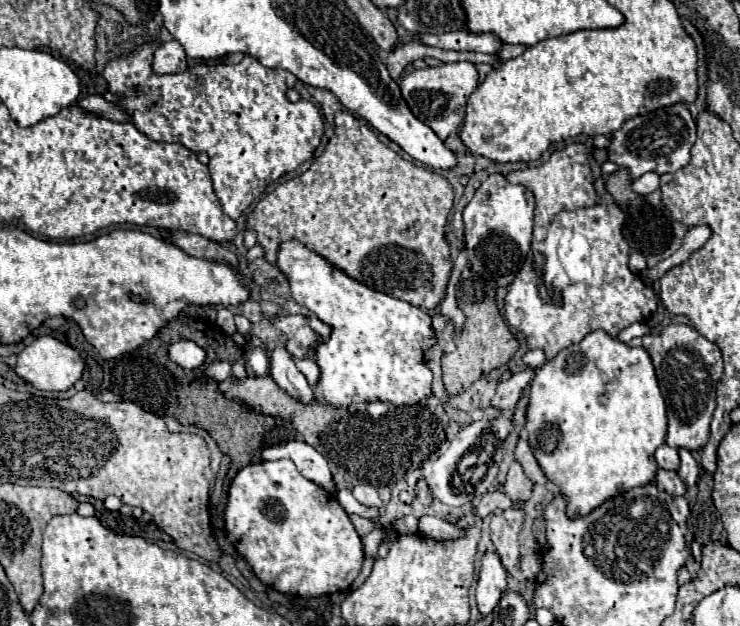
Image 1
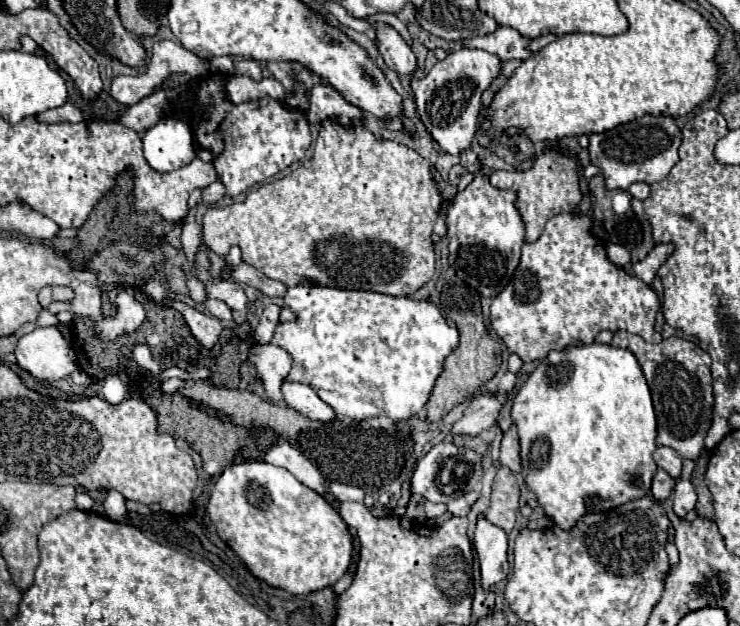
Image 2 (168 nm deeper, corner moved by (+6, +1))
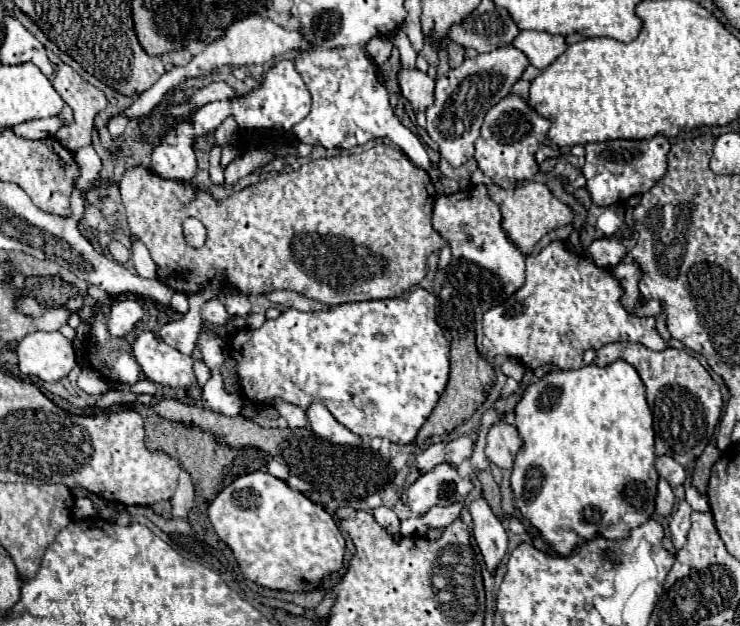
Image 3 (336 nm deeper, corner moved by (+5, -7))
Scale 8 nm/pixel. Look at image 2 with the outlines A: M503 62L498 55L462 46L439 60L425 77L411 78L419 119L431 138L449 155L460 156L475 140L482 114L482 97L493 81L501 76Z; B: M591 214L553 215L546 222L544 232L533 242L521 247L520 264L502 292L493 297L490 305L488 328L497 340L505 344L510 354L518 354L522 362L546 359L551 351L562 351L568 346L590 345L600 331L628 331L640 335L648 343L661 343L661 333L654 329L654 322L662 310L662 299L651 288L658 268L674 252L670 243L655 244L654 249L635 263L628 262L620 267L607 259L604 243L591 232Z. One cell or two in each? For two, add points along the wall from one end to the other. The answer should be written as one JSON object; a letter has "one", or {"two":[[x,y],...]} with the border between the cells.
{"A":"one","B":{"two":[[622,268],[633,273],[650,286]]}}

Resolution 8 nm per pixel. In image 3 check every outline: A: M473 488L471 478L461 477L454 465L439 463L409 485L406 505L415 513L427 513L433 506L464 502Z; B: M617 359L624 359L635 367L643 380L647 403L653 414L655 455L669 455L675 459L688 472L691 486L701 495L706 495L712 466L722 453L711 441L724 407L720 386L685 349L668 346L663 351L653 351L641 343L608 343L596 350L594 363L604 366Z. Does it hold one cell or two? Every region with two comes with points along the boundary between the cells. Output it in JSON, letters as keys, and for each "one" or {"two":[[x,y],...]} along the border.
{"A":"one","B":{"two":[[711,442],[704,447],[696,458],[693,470],[689,475]]}}

